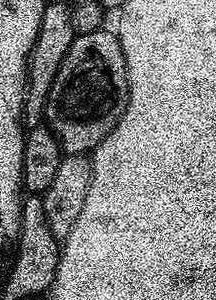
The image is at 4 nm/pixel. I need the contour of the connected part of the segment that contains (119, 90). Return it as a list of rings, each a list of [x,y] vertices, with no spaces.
[[[103,27],[91,33],[79,33],[72,47],[60,63],[56,83],[52,83],[50,98],[46,101],[45,124],[62,143],[63,154],[89,154],[116,127],[124,115],[130,98],[130,80],[126,70],[124,51],[117,32]]]

